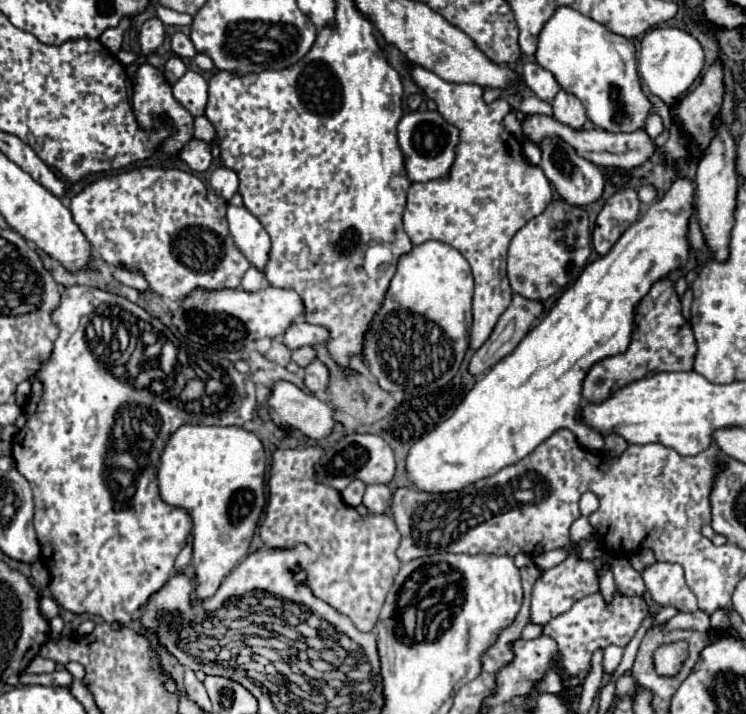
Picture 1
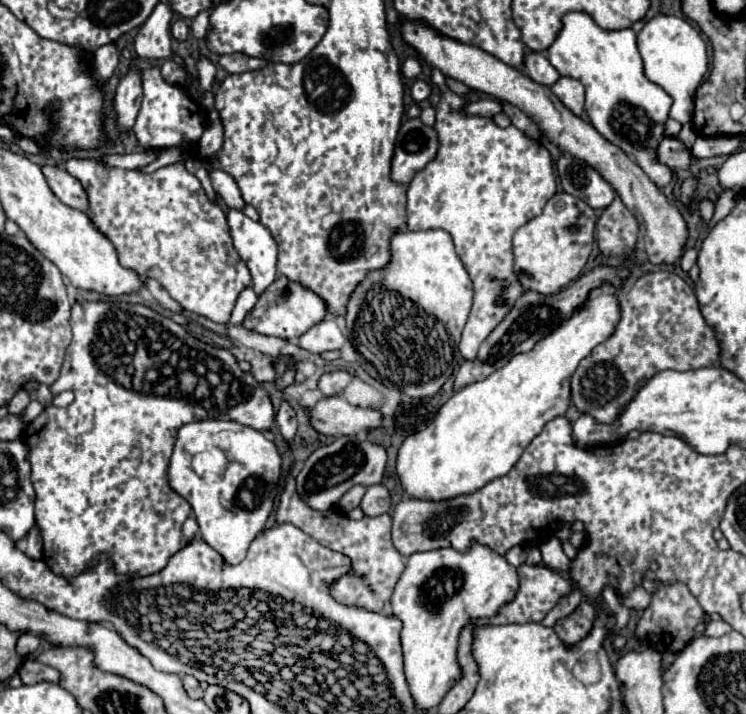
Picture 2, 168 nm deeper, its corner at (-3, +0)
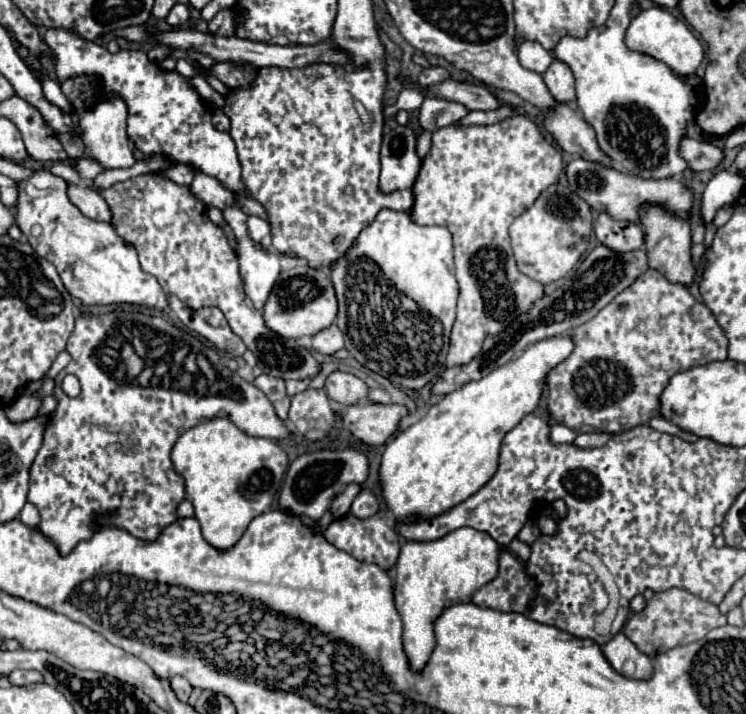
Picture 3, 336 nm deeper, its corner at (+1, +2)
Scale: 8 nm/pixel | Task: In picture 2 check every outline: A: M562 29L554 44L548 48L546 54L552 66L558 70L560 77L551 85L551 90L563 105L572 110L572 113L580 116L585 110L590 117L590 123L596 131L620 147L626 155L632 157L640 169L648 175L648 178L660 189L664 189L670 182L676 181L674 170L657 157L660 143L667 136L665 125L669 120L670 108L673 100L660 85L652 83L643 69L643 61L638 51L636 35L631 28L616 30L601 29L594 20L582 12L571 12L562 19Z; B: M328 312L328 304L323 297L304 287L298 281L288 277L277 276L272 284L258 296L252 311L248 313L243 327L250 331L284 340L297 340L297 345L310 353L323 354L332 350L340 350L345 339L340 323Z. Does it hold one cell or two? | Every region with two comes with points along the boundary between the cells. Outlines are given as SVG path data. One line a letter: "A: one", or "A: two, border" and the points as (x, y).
A: two, border (561, 76), (572, 76), (583, 86), (585, 109)
B: two, border (329, 314), (312, 326), (296, 339)

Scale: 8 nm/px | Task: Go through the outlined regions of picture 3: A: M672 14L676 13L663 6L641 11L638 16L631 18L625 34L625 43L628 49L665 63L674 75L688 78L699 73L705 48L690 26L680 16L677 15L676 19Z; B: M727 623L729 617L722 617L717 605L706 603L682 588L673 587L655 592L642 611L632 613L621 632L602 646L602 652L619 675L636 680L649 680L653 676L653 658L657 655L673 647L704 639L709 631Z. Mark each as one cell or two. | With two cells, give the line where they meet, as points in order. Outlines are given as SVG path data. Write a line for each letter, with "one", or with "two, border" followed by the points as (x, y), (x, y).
A: one
B: two, border (621, 632), (640, 650), (652, 658)

